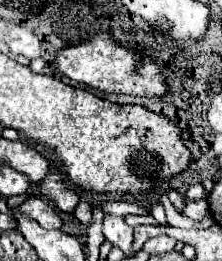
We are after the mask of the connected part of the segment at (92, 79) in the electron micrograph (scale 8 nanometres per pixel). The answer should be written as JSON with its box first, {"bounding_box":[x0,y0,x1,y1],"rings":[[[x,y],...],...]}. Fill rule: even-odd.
{"bounding_box":[57,33,165,97],"rings":[[[97,33],[91,41],[67,47],[57,53],[57,69],[73,81],[97,87],[105,93],[133,93],[141,97],[161,97],[165,93],[165,77],[149,57],[141,57],[131,49],[117,45],[109,33]]]}

